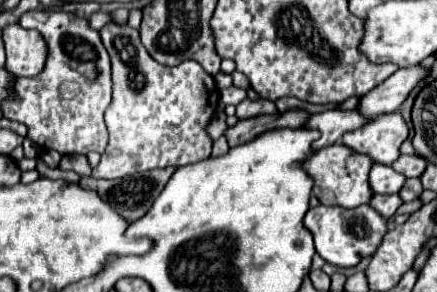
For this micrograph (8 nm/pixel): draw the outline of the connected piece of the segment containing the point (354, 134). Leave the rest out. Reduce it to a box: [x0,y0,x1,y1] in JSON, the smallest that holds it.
[340,111,408,165]

